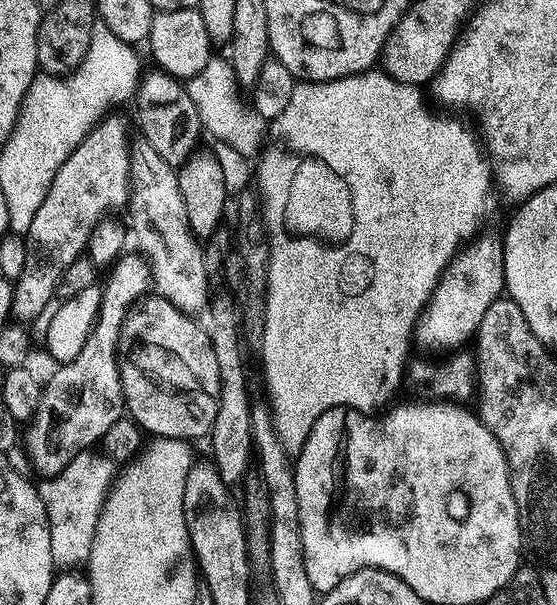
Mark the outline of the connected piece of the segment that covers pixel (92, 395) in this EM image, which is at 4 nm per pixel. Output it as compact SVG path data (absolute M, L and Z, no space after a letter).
M89 335L89 339L85 339L85 347L81 347L81 355L72 361L62 362L56 368L59 370L45 381L37 411L26 426L27 457L44 478L55 477L78 453L98 446L109 427L124 416L119 346L95 349L95 345L99 345L99 341Z

